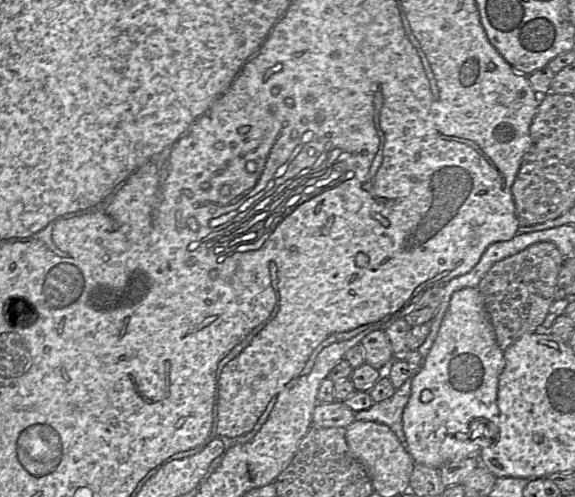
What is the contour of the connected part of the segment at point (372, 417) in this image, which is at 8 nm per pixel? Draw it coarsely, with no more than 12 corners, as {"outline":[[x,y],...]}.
{"outline":[[412,378],[395,394],[355,414],[388,426],[405,445],[402,416]]}

